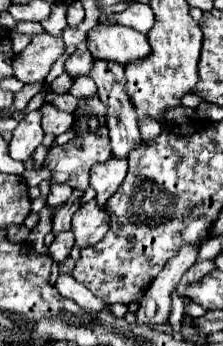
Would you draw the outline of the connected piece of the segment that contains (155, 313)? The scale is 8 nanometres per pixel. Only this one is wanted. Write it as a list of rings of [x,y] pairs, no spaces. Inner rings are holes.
[[[182,248],[174,260],[168,260],[162,272],[152,280],[144,298],[140,300],[140,308],[136,312],[136,322],[146,324],[150,328],[158,328],[168,322],[172,310],[172,290],[184,276],[184,272],[196,262],[198,248]]]

